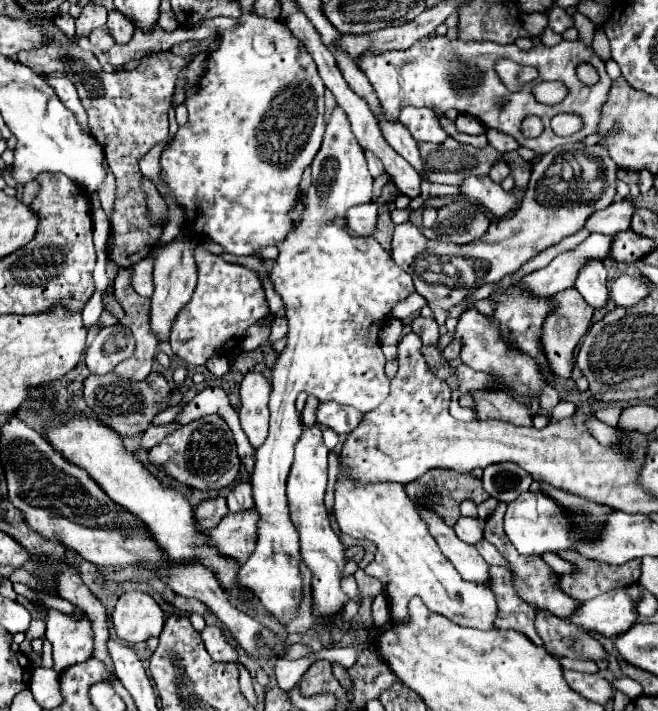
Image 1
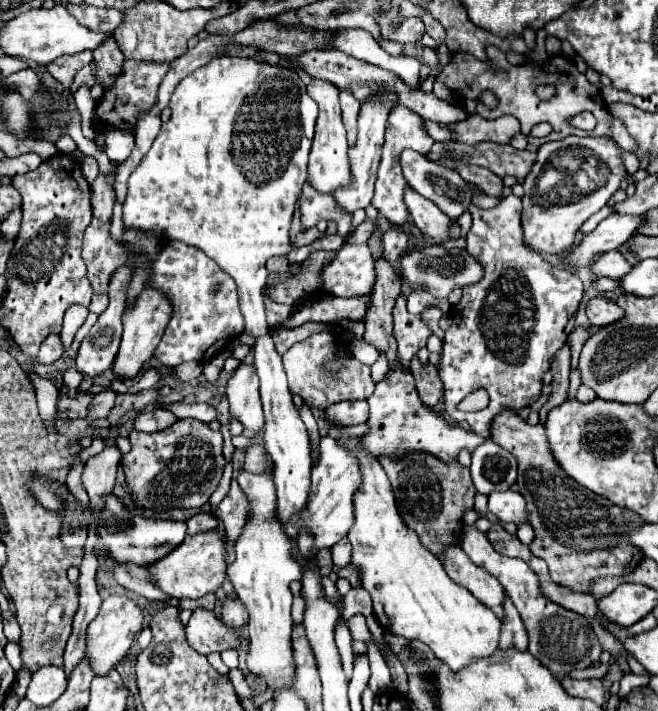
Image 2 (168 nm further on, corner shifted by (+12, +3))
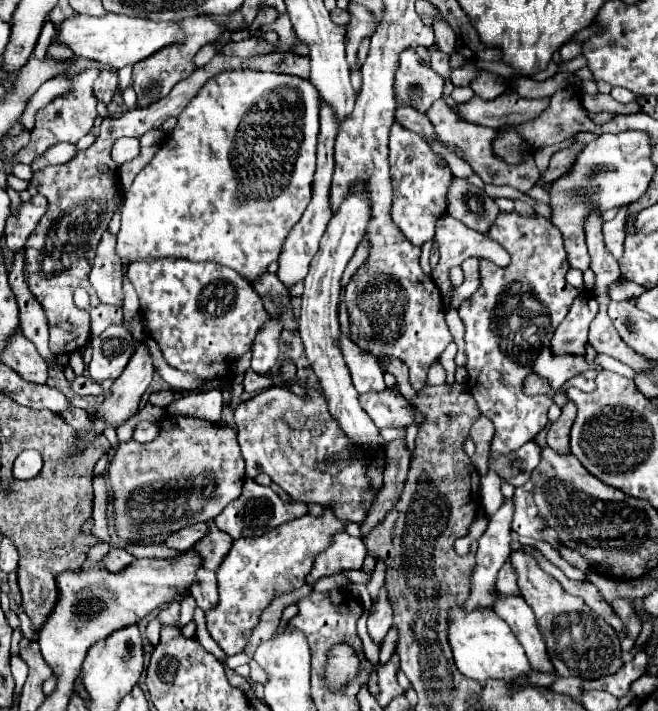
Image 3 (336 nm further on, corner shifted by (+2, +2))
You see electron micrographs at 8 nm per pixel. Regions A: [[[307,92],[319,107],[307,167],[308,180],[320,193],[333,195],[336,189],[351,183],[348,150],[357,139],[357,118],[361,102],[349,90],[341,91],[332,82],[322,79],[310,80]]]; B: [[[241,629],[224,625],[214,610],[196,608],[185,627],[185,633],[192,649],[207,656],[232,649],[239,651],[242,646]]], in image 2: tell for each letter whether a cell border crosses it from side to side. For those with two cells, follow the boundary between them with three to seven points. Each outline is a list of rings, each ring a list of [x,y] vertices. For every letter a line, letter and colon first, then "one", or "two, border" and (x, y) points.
A: two, border (341, 91), (338, 94), (340, 114), (346, 133), (346, 141), (349, 145)
B: one

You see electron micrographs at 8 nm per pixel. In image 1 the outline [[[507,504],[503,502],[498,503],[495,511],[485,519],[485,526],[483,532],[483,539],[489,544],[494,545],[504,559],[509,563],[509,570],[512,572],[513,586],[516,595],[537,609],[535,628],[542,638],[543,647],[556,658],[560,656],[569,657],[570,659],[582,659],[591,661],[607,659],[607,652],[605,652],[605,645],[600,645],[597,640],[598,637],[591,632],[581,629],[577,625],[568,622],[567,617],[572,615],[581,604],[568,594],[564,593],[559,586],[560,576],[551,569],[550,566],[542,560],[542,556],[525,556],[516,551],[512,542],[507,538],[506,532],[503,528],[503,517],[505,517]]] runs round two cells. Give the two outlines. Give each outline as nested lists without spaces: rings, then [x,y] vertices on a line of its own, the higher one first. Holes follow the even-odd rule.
[[[499,502],[492,515],[485,519],[483,539],[494,545],[496,550],[509,563],[508,568],[512,572],[514,590],[522,601],[525,601],[528,605],[533,605],[537,610],[549,611],[549,613],[553,613],[561,619],[570,617],[573,611],[581,605],[580,602],[575,601],[560,589],[560,576],[542,560],[542,556],[525,556],[516,551],[503,528],[503,517],[505,517],[506,508],[507,504]]]
[[[537,610],[535,628],[542,638],[543,647],[556,658],[560,656],[570,659],[591,661],[607,659],[605,645],[600,645],[598,637],[561,619],[549,611]]]

